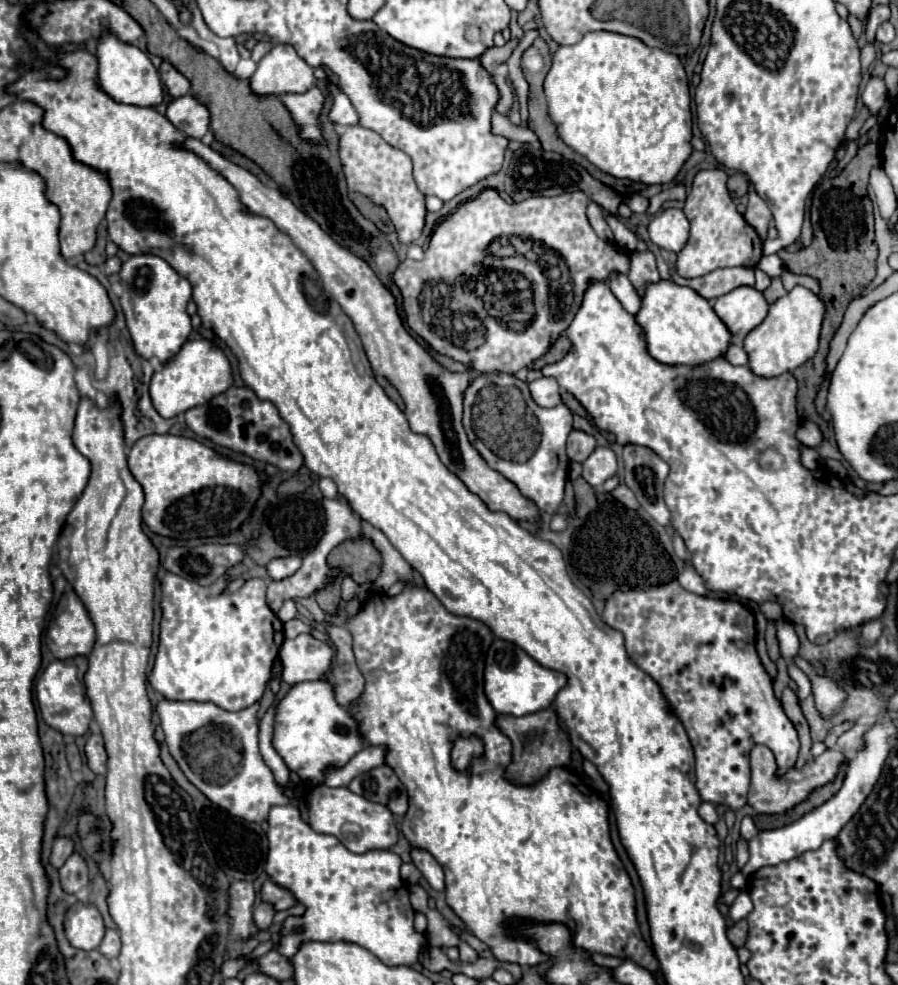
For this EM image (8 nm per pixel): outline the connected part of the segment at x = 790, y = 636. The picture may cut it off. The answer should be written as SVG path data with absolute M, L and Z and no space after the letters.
M787 619L777 621L777 639L779 639L779 647L781 647L781 655L785 659L793 659L797 655L797 645L799 645L799 637L793 629L793 625Z

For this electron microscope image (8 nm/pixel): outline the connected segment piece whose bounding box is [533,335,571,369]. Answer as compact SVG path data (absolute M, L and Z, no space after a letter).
M561 335L561 337L551 345L551 349L549 349L541 359L537 359L537 361L533 363L533 369L541 369L541 367L545 367L545 365L549 365L549 363L561 361L561 359L565 357L565 353L569 351L569 347L571 347L571 343L569 343L567 335Z

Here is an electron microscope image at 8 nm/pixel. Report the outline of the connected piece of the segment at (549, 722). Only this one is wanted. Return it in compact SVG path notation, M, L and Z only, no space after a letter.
M553 709L539 711L537 715L523 717L505 717L497 719L497 725L509 739L513 741L513 763L509 765L507 777L515 783L533 783L547 775L553 767L569 767L571 765L571 743L567 733L559 727L559 717Z

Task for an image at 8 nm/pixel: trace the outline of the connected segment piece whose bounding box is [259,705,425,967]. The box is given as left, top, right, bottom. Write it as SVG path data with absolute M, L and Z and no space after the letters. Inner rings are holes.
M275 705L267 709L265 717L261 719L261 727L259 727L259 749L261 749L261 757L265 761L265 765L273 771L277 785L283 789L283 793L287 795L289 803L283 807L273 807L269 811L269 831L267 831L267 839L269 839L269 859L267 859L267 873L275 883L281 883L283 887L289 887L289 891L293 891L297 895L297 901L303 903L307 907L303 917L289 917L283 925L283 937L281 937L281 945L279 945L279 953L285 957L295 955L297 947L303 941L351 941L357 943L361 947L365 947L367 951L371 951L375 957L379 957L383 963L389 965L413 965L419 959L419 951L425 943L425 935L417 933L413 929L413 907L409 903L409 893L407 887L403 885L401 877L399 877L399 867L401 867L401 859L399 855L391 853L391 851L367 851L367 853L351 853L349 849L345 849L341 845L341 841L333 835L321 835L317 831L313 831L303 819L301 819L301 811L299 811L299 801L293 793L293 789L289 787L289 769L283 763L283 759L279 757L279 753L273 749L271 745L271 737L273 737L273 711ZM293 927L303 927L303 933L293 933Z

